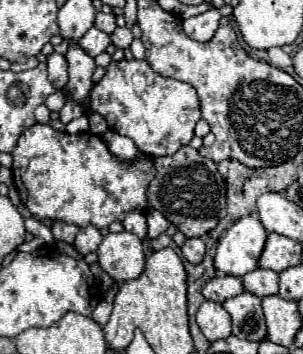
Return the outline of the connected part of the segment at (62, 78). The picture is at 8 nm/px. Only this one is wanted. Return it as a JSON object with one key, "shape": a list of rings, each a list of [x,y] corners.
{"shape":[[[52,52],[48,56],[48,80],[60,90],[68,82],[68,62],[64,54]]]}

